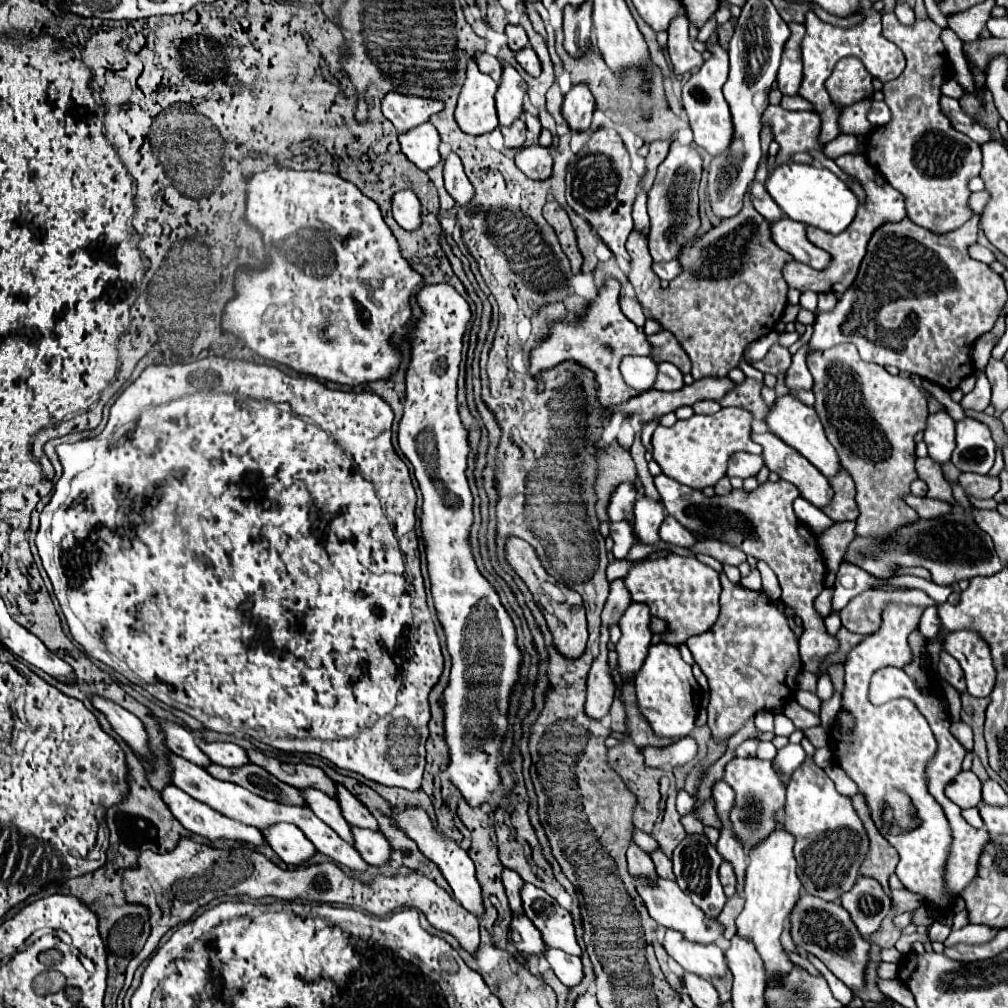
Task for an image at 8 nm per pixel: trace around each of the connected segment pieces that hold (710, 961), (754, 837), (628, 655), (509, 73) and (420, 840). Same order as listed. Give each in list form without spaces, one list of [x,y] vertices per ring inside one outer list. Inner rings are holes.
[[[666,930],[662,938],[666,952],[686,970],[702,978],[724,978],[730,968],[726,964],[724,952],[716,944],[696,944],[686,940],[676,930]]]
[[[734,758],[726,764],[724,780],[736,792],[736,806],[730,814],[734,832],[742,840],[744,848],[754,848],[762,838],[766,838],[774,830],[774,816],[784,806],[786,800],[786,784],[772,770],[768,760],[760,758]]]
[[[630,604],[620,620],[622,638],[616,644],[618,652],[618,664],[622,680],[634,678],[638,668],[642,666],[650,640],[652,640],[652,628],[650,628],[650,608],[646,604]]]
[[[504,62],[504,74],[500,88],[496,92],[496,110],[500,126],[510,126],[524,112],[524,98],[528,94],[528,84],[516,72],[514,66]]]
[[[406,810],[406,812],[394,812],[394,818],[396,818],[396,824],[418,844],[418,848],[422,850],[422,854],[426,858],[430,858],[434,864],[440,866],[446,882],[450,884],[450,888],[454,890],[454,898],[470,912],[474,912],[474,916],[478,916],[482,920],[482,916],[486,914],[486,908],[482,904],[482,888],[478,886],[478,878],[476,878],[476,868],[474,868],[474,862],[470,860],[470,856],[460,848],[456,846],[456,842],[452,842],[450,838],[446,838],[440,830],[434,832],[432,830],[432,824],[430,824],[430,818],[424,810]]]

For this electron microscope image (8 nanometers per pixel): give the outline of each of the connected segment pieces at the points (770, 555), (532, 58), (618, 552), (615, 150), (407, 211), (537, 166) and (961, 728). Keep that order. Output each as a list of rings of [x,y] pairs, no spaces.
[[[664,474],[656,476],[654,484],[670,516],[674,516],[684,528],[702,538],[726,542],[742,550],[746,556],[754,556],[756,560],[764,560],[776,572],[782,586],[780,602],[792,608],[802,620],[804,632],[800,636],[800,658],[804,670],[818,676],[826,656],[838,652],[840,642],[836,636],[826,632],[824,618],[814,608],[814,600],[824,588],[826,564],[818,548],[818,536],[808,526],[804,526],[792,510],[792,502],[800,496],[798,488],[786,480],[766,480],[752,492],[740,488],[724,496],[706,496],[702,490],[686,488]]]
[[[526,46],[526,48],[518,50],[518,52],[516,52],[516,60],[520,62],[520,66],[522,66],[528,74],[532,74],[532,76],[540,76],[540,72],[542,72],[542,64],[540,64],[540,60],[538,60],[534,48]]]
[[[628,520],[612,522],[610,524],[610,536],[614,538],[614,556],[616,558],[626,558],[630,548],[634,546],[634,534],[632,534],[632,524]]]
[[[598,128],[590,140],[586,142],[586,146],[576,154],[576,158],[570,162],[568,166],[568,176],[566,176],[566,200],[568,204],[582,216],[590,222],[590,226],[594,228],[594,232],[606,242],[606,246],[620,258],[628,260],[628,252],[624,248],[624,242],[628,238],[628,234],[632,232],[634,228],[634,222],[632,222],[632,204],[634,204],[634,198],[636,198],[636,190],[638,190],[638,182],[640,182],[640,176],[632,170],[630,166],[630,156],[628,156],[628,150],[624,148],[622,144],[622,138],[618,136],[618,132],[614,128]]]
[[[410,190],[396,192],[392,198],[392,214],[394,220],[404,230],[418,230],[422,226],[422,204]]]
[[[542,146],[522,148],[514,162],[532,180],[546,180],[552,176],[552,156],[548,148]]]
[[[959,720],[958,722],[952,722],[950,730],[968,752],[973,750],[973,731],[970,726]]]

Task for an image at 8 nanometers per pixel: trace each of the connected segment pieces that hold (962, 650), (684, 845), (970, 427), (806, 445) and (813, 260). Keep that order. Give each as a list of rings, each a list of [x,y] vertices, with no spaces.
[[[958,630],[944,636],[944,650],[950,652],[964,672],[967,692],[983,698],[990,695],[996,682],[992,656],[988,644],[970,630]]]
[[[686,834],[686,838],[674,850],[672,862],[674,862],[674,874],[676,874],[678,886],[692,898],[692,902],[696,906],[700,906],[706,912],[708,918],[718,916],[726,902],[724,890],[722,890],[722,884],[718,878],[718,868],[722,864],[722,856],[718,856],[716,846],[710,844],[706,834]]]
[[[966,418],[956,422],[956,450],[952,464],[962,472],[988,474],[994,464],[994,440],[986,424]]]
[[[790,394],[778,398],[776,404],[770,408],[766,424],[768,424],[768,428],[770,428],[772,434],[776,434],[778,438],[782,438],[788,446],[792,446],[794,450],[798,450],[804,458],[808,458],[824,476],[834,478],[834,476],[838,476],[838,472],[844,470],[842,464],[840,464],[840,460],[838,460],[838,452],[826,440],[826,434],[824,434],[822,422],[818,420],[818,414],[814,412],[814,408],[802,404],[798,398],[790,396]]]
[[[784,216],[782,220],[772,222],[772,238],[798,262],[804,262],[816,270],[830,266],[830,254],[808,240],[806,224],[798,224],[796,220]]]

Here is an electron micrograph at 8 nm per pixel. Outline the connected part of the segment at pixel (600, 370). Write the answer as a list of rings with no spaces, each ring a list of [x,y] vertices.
[[[606,280],[604,288],[598,292],[598,298],[592,302],[592,306],[586,310],[586,314],[580,316],[580,322],[576,326],[554,324],[550,338],[544,340],[532,352],[530,374],[538,376],[540,370],[552,368],[562,360],[576,360],[582,366],[596,372],[596,380],[600,384],[598,386],[598,390],[600,390],[598,398],[600,398],[602,406],[612,406],[624,398],[636,396],[638,392],[624,384],[620,370],[618,370],[618,364],[621,363],[626,354],[646,356],[646,354],[652,354],[654,348],[648,342],[648,336],[644,334],[644,330],[640,330],[634,322],[629,321],[626,316],[622,316],[618,296],[620,296],[620,282],[618,280]]]

